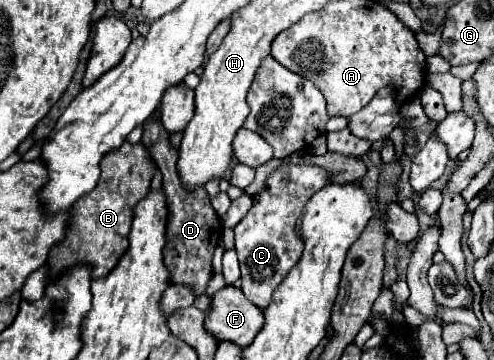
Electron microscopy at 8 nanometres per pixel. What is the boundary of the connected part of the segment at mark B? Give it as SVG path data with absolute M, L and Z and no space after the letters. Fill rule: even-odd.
M123 143L117 151L109 153L101 161L101 177L97 187L83 195L71 209L71 223L65 239L51 249L47 265L49 265L49 281L59 277L63 269L71 269L71 265L91 265L91 279L99 279L107 275L113 265L119 261L123 251L129 247L129 229L133 221L133 207L139 199L147 195L151 187L151 177L155 173L155 163L149 151L143 145Z

